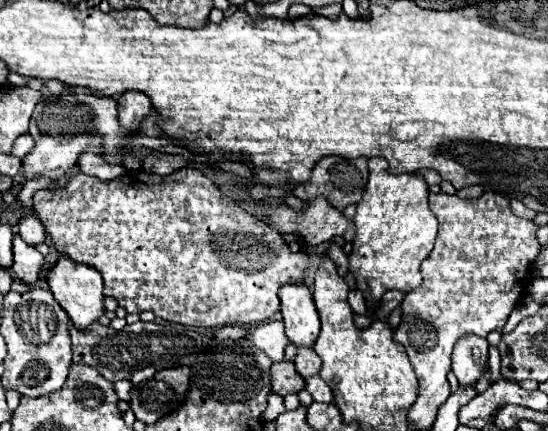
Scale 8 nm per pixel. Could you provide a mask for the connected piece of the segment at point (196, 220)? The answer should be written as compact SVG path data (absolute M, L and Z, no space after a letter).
M182 167L172 175L160 177L160 175L150 175L144 171L138 173L126 173L122 177L116 177L112 181L102 181L98 177L90 177L86 173L78 173L76 177L72 177L68 181L66 187L62 189L48 189L48 191L36 191L34 193L34 211L40 217L42 225L46 227L48 235L52 237L54 247L58 249L58 253L66 253L70 255L72 261L78 263L86 263L90 267L94 267L96 271L100 271L102 279L104 279L104 295L106 297L114 297L118 301L120 307L124 307L128 313L142 313L142 311L154 311L156 317L172 321L172 323L182 323L182 325L194 325L194 327L208 327L208 329L216 329L216 327L224 327L224 325L256 325L256 323L264 323L268 319L272 319L278 311L280 311L280 301L278 301L278 291L288 285L288 283L304 283L308 277L310 267L316 267L320 259L324 259L326 255L336 263L338 273L346 275L348 271L348 255L344 253L342 247L338 245L330 245L328 251L324 251L318 259L312 259L312 255L306 253L292 253L288 249L288 245L284 243L282 235L276 235L276 231L272 231L264 221L256 219L254 215L250 215L248 211L244 211L240 205L236 205L232 199L228 199L220 187L216 187L200 169L194 167Z

